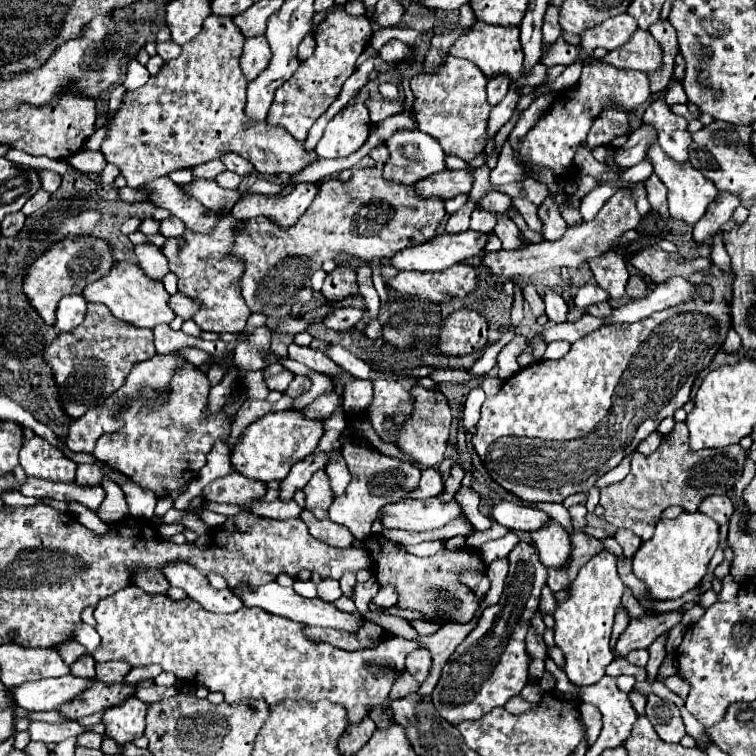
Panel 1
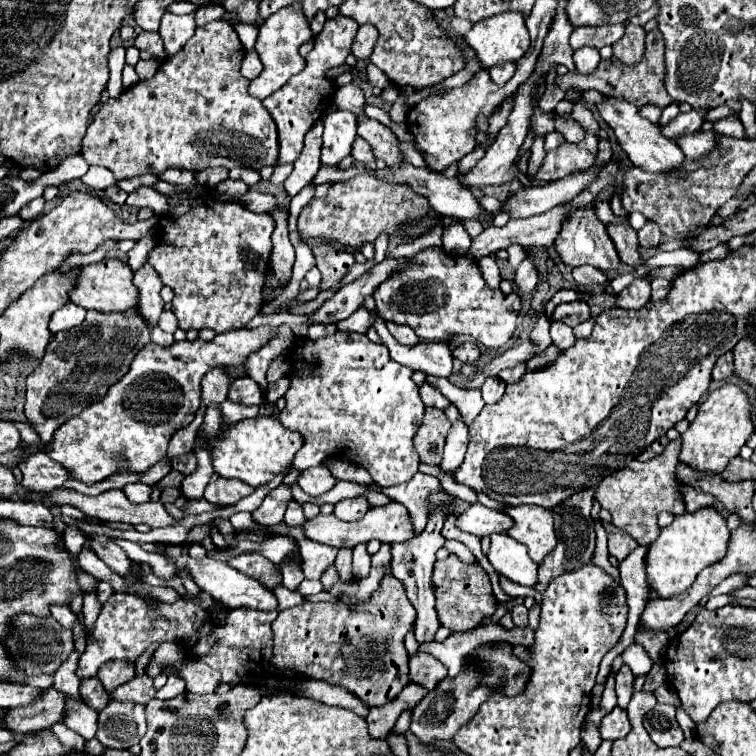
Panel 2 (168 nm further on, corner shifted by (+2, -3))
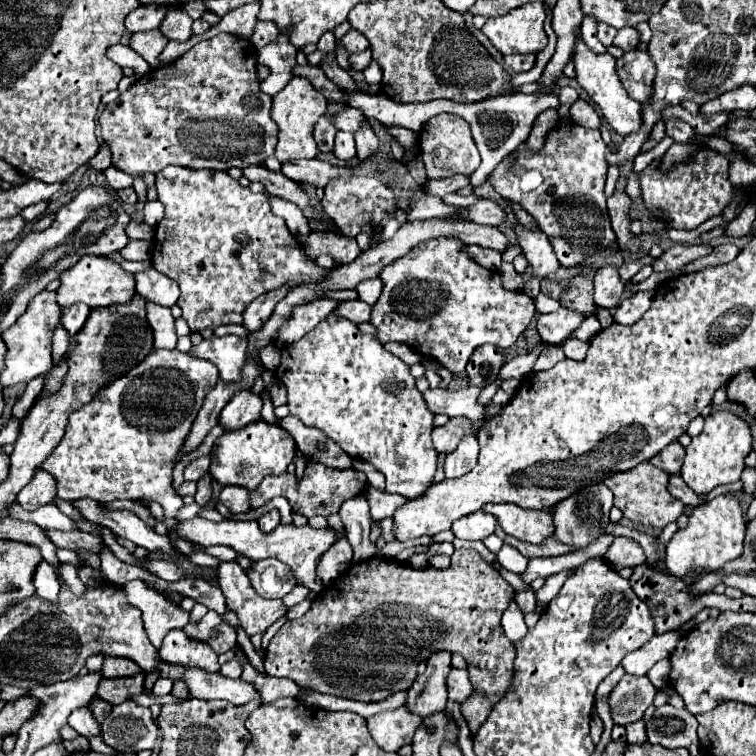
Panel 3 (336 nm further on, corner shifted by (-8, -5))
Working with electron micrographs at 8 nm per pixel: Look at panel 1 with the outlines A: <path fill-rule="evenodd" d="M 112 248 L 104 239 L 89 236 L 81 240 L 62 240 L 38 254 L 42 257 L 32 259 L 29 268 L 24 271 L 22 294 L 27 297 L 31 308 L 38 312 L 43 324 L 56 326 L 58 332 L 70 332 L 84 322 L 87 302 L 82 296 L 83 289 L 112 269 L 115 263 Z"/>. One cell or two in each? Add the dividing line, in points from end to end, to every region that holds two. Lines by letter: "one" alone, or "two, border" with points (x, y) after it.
A: two, border (81, 294), (65, 294), (59, 300), (54, 313), (55, 325)

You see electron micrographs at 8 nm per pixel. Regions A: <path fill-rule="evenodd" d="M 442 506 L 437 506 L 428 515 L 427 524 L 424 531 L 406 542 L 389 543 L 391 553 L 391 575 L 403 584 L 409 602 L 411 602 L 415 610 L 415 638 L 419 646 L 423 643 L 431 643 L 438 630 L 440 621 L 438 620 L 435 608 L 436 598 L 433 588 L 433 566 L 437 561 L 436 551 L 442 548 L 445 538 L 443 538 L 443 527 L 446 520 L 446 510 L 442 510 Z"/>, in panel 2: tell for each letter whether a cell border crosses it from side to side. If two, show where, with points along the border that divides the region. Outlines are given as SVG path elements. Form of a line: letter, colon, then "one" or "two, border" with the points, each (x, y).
A: one

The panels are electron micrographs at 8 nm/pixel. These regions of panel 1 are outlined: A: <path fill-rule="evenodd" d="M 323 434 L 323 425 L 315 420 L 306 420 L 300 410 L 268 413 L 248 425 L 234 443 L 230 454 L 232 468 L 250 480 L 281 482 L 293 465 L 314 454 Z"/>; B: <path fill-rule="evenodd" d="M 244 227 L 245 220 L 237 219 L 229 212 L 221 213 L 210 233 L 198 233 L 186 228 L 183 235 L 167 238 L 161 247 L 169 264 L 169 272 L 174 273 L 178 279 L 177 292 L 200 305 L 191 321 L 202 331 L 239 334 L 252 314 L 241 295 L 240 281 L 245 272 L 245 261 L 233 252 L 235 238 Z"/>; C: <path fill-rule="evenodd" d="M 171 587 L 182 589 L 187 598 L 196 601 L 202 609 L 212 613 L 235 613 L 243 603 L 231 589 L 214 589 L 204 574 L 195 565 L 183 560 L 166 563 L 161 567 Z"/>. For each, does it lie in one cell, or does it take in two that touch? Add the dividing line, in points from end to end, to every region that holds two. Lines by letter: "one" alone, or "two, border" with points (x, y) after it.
A: one
B: one
C: one

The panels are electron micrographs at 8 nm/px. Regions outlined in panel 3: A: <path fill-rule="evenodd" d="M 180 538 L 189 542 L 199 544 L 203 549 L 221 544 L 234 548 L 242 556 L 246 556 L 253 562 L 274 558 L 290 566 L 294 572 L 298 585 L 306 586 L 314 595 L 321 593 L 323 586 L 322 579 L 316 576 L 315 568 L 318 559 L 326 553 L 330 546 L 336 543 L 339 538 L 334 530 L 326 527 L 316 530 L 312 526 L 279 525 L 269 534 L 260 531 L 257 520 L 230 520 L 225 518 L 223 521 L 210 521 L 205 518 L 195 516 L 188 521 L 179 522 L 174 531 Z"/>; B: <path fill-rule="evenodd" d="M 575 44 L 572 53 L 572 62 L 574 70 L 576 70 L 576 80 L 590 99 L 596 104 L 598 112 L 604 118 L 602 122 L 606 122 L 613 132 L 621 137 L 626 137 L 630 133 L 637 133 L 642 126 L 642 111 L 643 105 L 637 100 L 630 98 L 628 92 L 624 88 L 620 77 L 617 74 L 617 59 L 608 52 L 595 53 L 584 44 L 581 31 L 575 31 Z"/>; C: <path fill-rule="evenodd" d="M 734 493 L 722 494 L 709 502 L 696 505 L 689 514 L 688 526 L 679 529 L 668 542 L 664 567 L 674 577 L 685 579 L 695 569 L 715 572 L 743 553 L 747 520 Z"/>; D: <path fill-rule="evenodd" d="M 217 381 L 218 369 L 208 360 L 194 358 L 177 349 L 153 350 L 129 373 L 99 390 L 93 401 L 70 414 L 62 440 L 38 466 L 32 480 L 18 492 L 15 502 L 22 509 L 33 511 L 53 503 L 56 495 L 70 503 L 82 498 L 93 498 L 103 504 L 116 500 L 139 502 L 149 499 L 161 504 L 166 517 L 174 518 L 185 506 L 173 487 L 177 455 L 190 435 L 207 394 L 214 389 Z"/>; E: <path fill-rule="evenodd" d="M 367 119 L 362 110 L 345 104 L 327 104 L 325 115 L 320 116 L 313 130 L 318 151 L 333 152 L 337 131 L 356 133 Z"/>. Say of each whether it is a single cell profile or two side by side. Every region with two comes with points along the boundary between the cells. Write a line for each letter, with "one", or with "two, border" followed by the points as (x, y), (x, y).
A: one
B: one
C: one
D: two, border (37, 470), (43, 469), (51, 475), (54, 480), (56, 494)
E: two, border (347, 106), (339, 110), (331, 118), (332, 125), (337, 130)

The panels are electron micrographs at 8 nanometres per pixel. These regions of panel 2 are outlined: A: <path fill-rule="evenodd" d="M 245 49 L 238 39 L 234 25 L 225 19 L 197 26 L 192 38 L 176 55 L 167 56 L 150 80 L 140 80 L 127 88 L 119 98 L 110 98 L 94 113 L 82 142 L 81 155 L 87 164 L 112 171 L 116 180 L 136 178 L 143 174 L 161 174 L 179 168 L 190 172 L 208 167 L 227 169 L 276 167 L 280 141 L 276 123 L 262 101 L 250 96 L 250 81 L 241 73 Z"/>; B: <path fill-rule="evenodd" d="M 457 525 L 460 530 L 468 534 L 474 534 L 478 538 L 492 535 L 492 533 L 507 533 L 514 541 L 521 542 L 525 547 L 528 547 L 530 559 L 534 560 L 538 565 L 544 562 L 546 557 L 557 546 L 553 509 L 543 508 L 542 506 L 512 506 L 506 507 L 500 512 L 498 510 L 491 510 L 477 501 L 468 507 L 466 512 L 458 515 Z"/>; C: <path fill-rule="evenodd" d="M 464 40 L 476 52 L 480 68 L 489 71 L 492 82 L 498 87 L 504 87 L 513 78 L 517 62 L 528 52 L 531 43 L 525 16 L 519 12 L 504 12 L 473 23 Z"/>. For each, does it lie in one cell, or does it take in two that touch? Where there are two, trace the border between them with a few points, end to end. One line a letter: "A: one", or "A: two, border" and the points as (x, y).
A: one
B: two, border (502, 511), (512, 520), (512, 526), (507, 532)
C: two, border (516, 63), (512, 61), (498, 62), (488, 70)

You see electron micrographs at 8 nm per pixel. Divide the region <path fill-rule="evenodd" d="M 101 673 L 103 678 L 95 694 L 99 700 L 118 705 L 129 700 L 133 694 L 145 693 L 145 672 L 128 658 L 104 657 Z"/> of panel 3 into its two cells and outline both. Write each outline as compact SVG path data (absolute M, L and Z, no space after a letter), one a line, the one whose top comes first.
M106 656L104 657L101 673L104 678L122 678L139 674L143 670L136 662L128 658Z
M139 672L135 676L122 678L102 678L98 683L98 691L95 697L105 700L109 704L122 704L133 694L145 693L145 672Z

